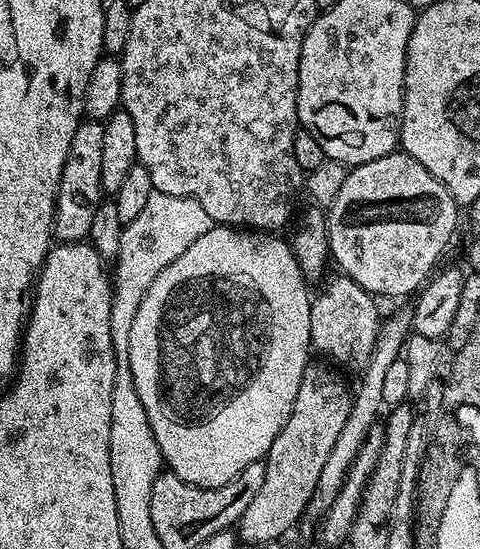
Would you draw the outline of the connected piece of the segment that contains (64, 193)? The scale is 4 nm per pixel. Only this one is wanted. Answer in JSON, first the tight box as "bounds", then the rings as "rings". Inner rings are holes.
{"bounds":[51,119,105,244],"rings":[[[84,119],[73,130],[73,142],[61,170],[59,189],[55,195],[55,213],[51,219],[51,230],[56,241],[63,244],[77,244],[91,235],[95,207],[101,202],[101,145],[105,138],[102,123]]]}

